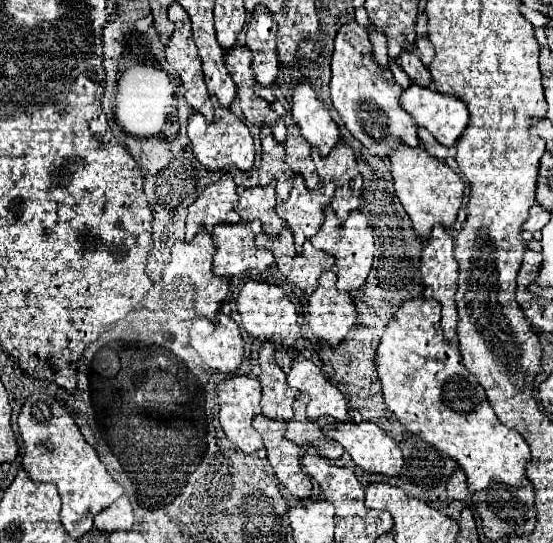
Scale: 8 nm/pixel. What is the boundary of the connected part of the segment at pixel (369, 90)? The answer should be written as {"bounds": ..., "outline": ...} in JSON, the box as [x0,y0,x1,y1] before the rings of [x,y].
{"bounds":[331,22,417,156],"outline":[[[357,22],[341,26],[335,38],[331,58],[331,100],[333,108],[341,114],[345,128],[357,138],[373,156],[391,156],[399,144],[417,148],[417,126],[399,104],[401,86],[395,84],[389,68],[381,68],[373,58],[373,48],[367,30]]]}

